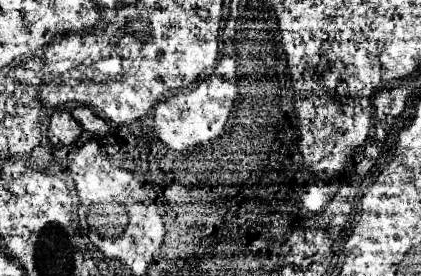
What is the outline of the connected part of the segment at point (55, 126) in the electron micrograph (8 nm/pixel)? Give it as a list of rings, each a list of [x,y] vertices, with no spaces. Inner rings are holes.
[[[58,111],[52,115],[48,139],[54,147],[66,147],[72,145],[82,133],[82,127],[76,123],[76,119],[68,111]]]

